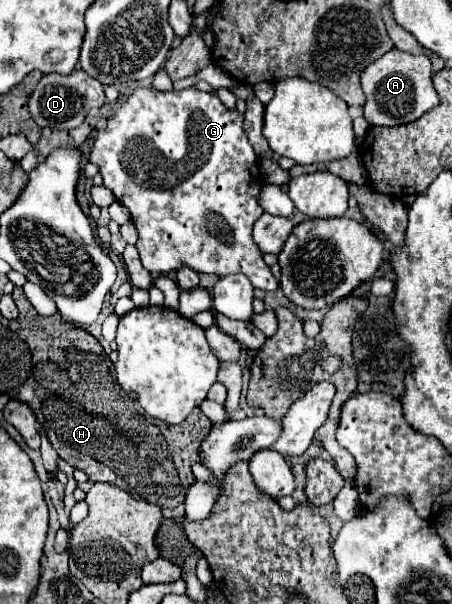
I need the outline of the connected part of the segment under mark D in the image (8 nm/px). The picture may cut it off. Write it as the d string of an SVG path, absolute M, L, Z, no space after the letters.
M76 68L68 76L62 74L42 76L42 80L36 84L34 92L28 98L28 110L32 114L32 120L40 128L50 126L52 130L70 130L70 128L78 128L84 122L86 114L90 110L102 108L104 102L106 102L104 86L96 78L88 76L84 70Z

